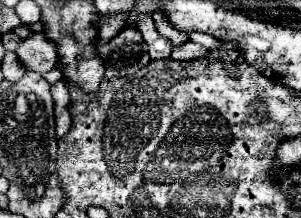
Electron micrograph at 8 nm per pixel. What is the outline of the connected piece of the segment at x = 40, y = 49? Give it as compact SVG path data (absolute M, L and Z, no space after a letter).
M36 32L28 38L24 38L20 48L16 50L16 54L28 70L34 70L40 74L58 66L56 44L52 40L48 40L48 36L44 32Z

